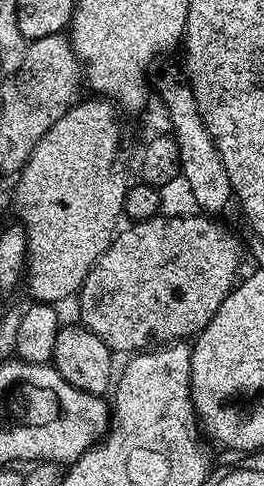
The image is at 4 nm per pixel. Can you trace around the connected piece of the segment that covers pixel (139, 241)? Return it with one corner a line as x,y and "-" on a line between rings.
193,213
183,218
159,216
147,222
127,225
123,234
122,231
115,233
110,247
88,272
82,289
76,295
78,310
82,313
80,322
100,336
106,346
123,346
129,352
138,352
154,333
166,338
162,340
193,339
209,324
212,316
216,316
216,308
224,304
234,289
239,277
238,265
242,262
242,246
237,236
229,234
213,217

